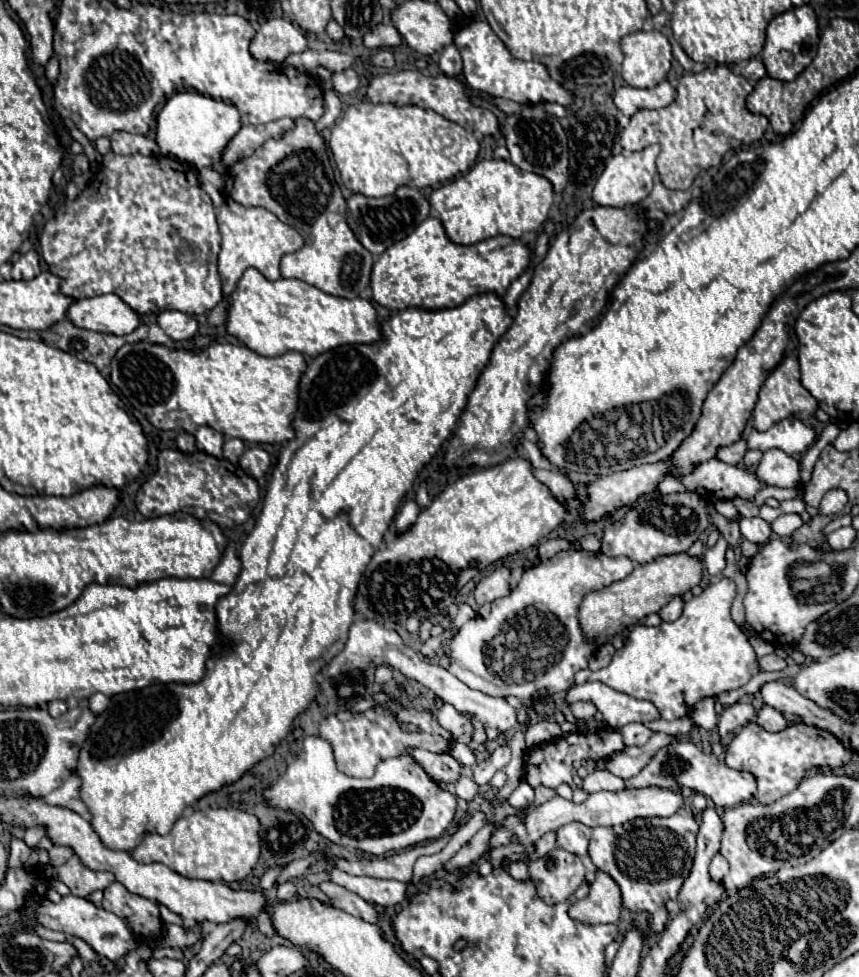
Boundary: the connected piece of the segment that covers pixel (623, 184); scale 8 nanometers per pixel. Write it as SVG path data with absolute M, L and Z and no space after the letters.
M651 145L643 151L637 153L621 153L609 157L605 162L605 169L599 175L595 189L593 189L593 201L599 205L609 205L609 207L625 207L625 205L637 205L643 201L651 189L653 189L653 177L657 173L655 169L655 159L659 153L659 145Z

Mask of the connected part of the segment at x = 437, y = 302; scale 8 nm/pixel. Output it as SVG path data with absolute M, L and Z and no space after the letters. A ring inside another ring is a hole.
M429 217L409 237L391 245L373 265L373 301L393 311L407 307L425 311L453 309L481 293L503 297L509 285L519 279L529 265L531 249L521 239L499 235L475 245L457 245L447 237L441 219Z

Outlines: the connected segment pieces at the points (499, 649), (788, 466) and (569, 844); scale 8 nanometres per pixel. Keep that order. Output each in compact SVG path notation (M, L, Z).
M559 551L545 563L527 571L509 597L493 601L491 615L467 621L451 643L451 673L491 697L515 695L539 715L553 715L551 701L531 701L535 689L551 689L551 693L567 691L573 675L587 667L589 657L597 649L579 623L579 605L587 593L601 591L615 581L625 579L633 569L627 557L605 557L589 551Z
M779 449L765 451L755 473L767 485L775 485L775 487L799 485L799 461Z
M571 823L565 825L563 829L557 829L559 837L559 847L577 855L577 857L587 857L589 855L589 839L591 839L591 829L587 825Z

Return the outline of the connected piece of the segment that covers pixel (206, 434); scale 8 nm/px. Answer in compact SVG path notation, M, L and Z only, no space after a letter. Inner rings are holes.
M199 427L195 433L197 449L203 453L209 453L213 457L219 457L219 459L223 457L223 441L225 441L225 437L211 427Z

